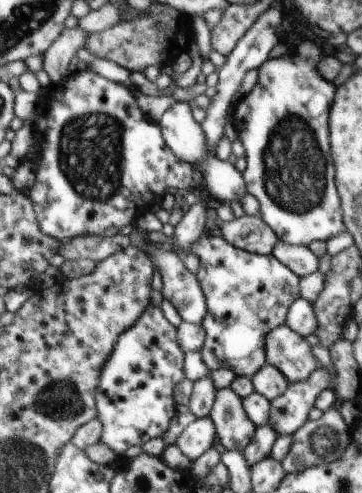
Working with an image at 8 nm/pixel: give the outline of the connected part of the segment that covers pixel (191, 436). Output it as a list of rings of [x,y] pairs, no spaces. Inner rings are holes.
[[[210,416],[195,418],[191,425],[185,427],[185,431],[179,435],[175,441],[175,446],[183,451],[185,457],[189,457],[191,462],[201,457],[207,449],[215,446],[217,431]]]

